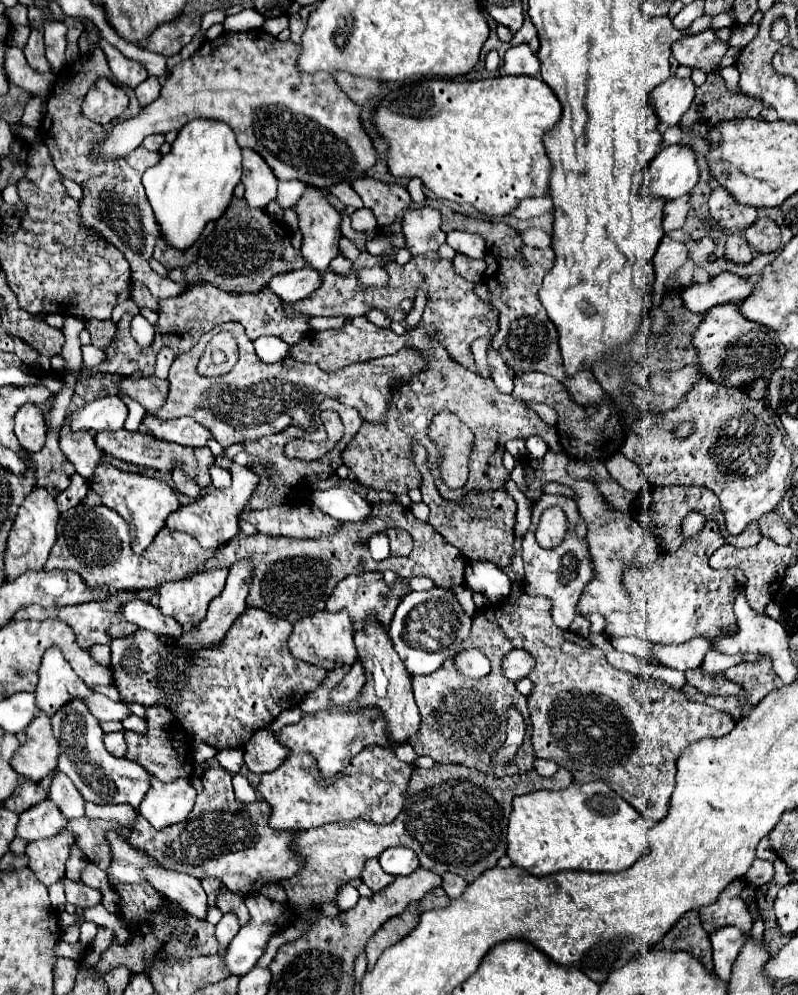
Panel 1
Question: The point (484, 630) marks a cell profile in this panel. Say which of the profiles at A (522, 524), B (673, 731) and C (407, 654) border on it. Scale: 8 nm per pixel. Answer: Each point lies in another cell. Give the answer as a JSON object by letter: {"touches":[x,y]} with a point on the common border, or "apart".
{"A":"apart","B":{"touches":[498,627]},"C":{"touches":[434,670]}}

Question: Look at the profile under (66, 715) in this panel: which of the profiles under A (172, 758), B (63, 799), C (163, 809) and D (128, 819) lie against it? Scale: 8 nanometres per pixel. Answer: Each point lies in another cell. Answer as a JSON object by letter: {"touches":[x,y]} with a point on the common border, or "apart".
{"A":{"touches":[137,764]},"B":{"touches":[73,784]},"C":{"touches":[146,792]},"D":{"touches":[111,803]}}

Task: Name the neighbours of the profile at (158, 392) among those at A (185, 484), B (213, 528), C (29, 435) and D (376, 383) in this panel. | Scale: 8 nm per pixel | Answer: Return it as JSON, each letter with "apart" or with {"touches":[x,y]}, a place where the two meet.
{"A":"apart","B":"apart","C":"apart","D":{"touches":[166,398]}}

